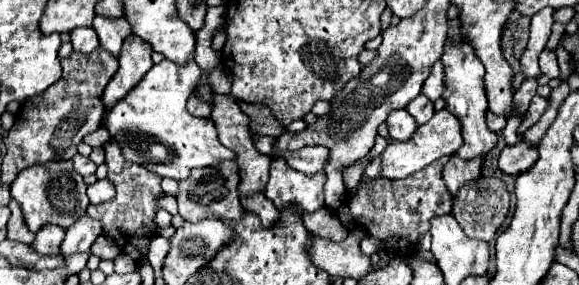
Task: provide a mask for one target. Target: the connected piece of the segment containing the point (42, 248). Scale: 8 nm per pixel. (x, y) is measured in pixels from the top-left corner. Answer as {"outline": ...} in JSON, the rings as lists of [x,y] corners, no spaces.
{"outline":[[[48,225],[36,233],[36,239],[32,241],[30,247],[38,255],[58,255],[62,239],[64,239],[64,229],[56,225]]]}

